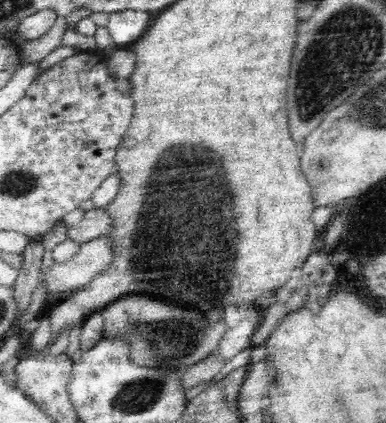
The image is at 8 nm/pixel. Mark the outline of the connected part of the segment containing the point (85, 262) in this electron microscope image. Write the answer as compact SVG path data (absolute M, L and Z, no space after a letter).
M98 237L82 243L71 261L53 261L44 277L42 274L39 277L39 282L43 278L46 281L48 303L55 300L54 295L61 296L63 292L89 283L99 271L110 264L111 260L112 251L108 239Z

